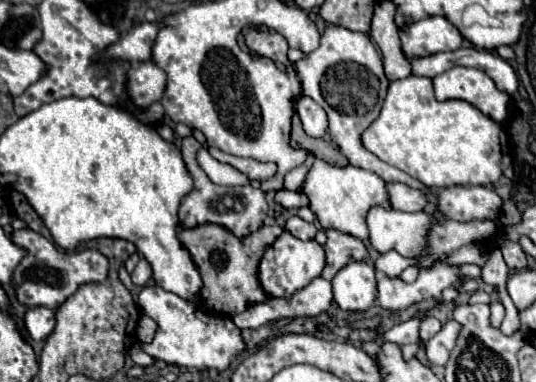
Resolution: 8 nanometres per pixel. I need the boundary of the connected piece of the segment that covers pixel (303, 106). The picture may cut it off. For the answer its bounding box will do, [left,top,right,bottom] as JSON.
[297,96,327,138]

